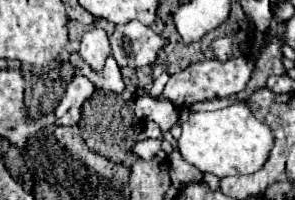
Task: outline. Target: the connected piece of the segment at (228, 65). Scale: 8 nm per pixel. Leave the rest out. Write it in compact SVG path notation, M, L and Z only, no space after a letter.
M231 57L229 61L219 61L219 59L205 59L205 61L197 61L197 63L191 63L187 69L179 71L179 73L173 73L169 83L165 85L163 89L163 95L179 109L183 107L189 107L193 103L199 103L199 101L211 101L215 97L229 97L229 95L235 95L239 91L243 91L247 87L247 81L251 79L255 71L255 61L251 57Z

